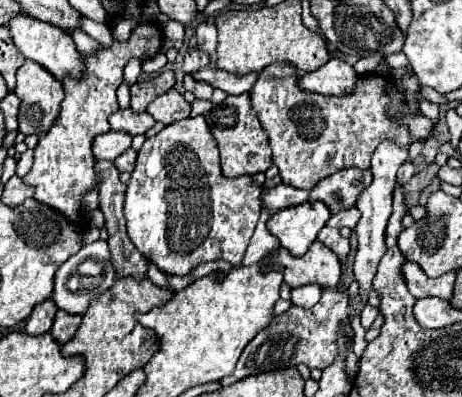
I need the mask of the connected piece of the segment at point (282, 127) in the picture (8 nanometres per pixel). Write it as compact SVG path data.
M270 64L260 72L260 80L256 82L256 88L250 92L252 106L258 114L258 120L268 132L270 148L272 148L272 160L280 168L282 184L292 188L306 188L312 190L322 178L342 170L342 168L370 168L370 158L376 150L376 144L380 140L396 140L404 148L410 146L408 130L400 124L396 124L392 118L384 116L386 108L402 108L404 96L396 90L394 80L386 76L374 76L366 74L360 76L358 86L348 96L316 96L312 92L300 92L296 88L296 68L292 64Z

